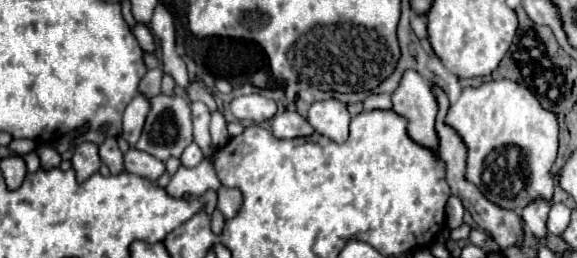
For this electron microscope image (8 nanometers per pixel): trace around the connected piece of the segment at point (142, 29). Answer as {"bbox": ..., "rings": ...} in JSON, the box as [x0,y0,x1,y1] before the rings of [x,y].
{"bbox":[134,23,156,53],"rings":[[[136,23],[134,25],[134,37],[140,43],[140,47],[146,53],[156,53],[156,41],[154,41],[154,33],[150,29],[150,25],[146,23]]]}

